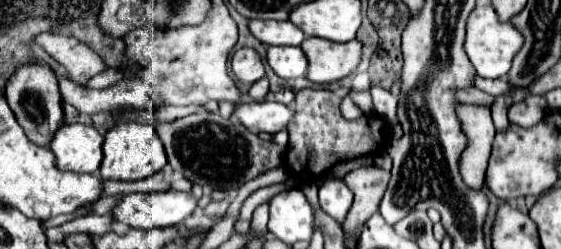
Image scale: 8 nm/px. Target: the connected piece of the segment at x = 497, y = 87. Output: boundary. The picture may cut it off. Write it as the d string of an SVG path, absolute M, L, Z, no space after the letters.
M475 75L475 79L473 79L473 87L481 89L481 91L493 95L493 97L503 95L505 91L509 91L509 83L507 83L505 79L493 79L493 81L491 81L491 79L483 79L483 77L479 77L479 75Z

